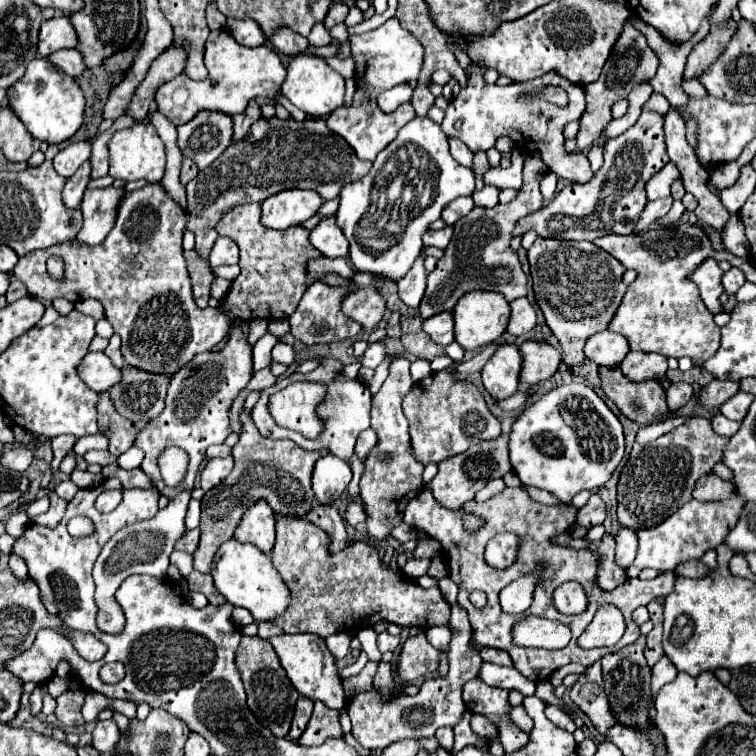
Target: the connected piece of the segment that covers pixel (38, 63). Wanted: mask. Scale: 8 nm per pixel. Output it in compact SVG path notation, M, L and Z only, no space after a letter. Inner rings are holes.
M37 57L29 63L29 69L25 69L25 77L21 77L17 85L11 85L7 89L7 99L9 107L27 127L27 131L35 139L45 143L61 143L73 137L79 125L83 123L85 99L79 85L73 77L65 75L61 69L57 69L43 57Z

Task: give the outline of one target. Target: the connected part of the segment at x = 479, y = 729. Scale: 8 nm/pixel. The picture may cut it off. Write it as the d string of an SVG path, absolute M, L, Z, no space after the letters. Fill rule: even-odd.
M481 713L473 715L473 719L471 719L471 729L473 729L473 733L477 733L479 737L483 737L483 739L487 739L487 741L499 739L499 727L493 725L493 721L489 721L489 717L485 717L485 715L481 715Z

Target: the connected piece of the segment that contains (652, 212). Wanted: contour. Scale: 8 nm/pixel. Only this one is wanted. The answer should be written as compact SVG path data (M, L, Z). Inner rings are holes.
M665 197L665 199L657 199L657 201L647 203L641 213L637 229L647 229L653 221L657 221L659 217L665 217L669 213L671 205L673 205L673 197Z

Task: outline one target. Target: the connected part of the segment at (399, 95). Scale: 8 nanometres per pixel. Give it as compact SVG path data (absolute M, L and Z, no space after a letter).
M397 85L397 87L381 93L377 103L385 113L393 113L399 105L411 101L411 95L413 95L413 89L409 85Z

